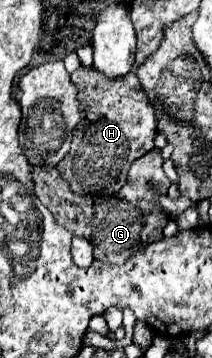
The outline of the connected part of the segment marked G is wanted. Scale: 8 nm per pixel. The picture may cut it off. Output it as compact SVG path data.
M152 149L144 157L132 163L128 179L126 179L126 189L128 197L122 193L108 197L108 199L84 199L78 193L70 191L70 185L62 179L60 171L56 165L40 165L34 167L34 193L42 201L42 205L54 215L58 225L64 225L66 229L72 231L74 237L84 237L94 245L94 257L104 261L104 263L124 263L132 255L136 255L142 247L146 247L150 241L162 239L162 229L166 227L168 221L156 213L156 205L152 205L152 193L148 193L148 181L156 181L164 193L170 187L170 181L162 169L162 151Z

